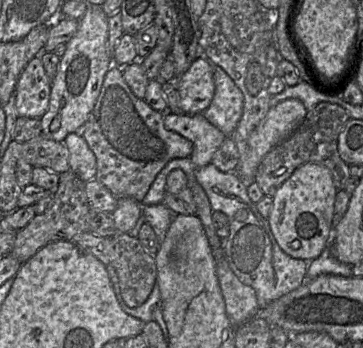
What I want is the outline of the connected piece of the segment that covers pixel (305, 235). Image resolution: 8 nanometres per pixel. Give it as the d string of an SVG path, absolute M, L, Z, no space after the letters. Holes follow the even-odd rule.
M307 162L296 168L279 186L272 197L273 205L267 220L283 252L292 258L313 261L321 255L326 246L333 243L337 191L330 170L314 162ZM295 240L301 243L296 250L291 247Z

